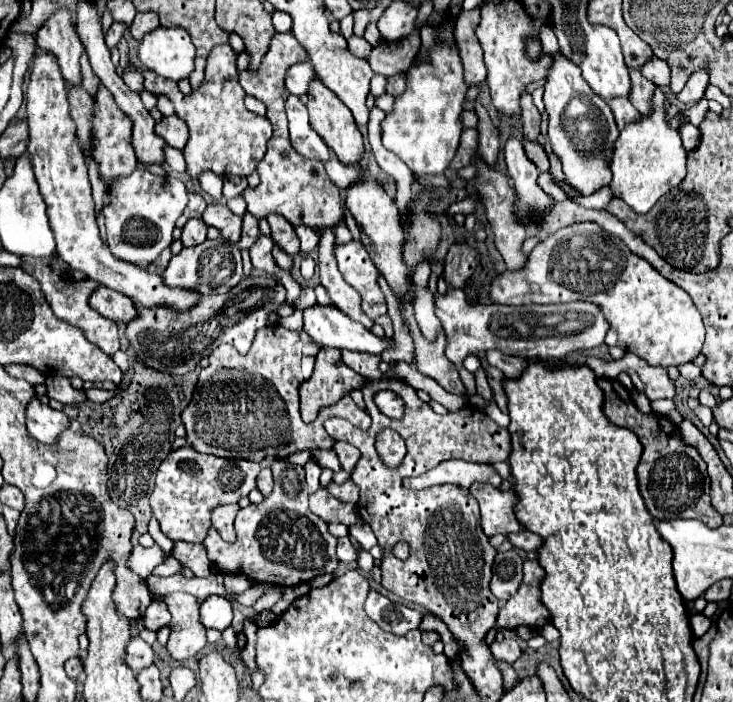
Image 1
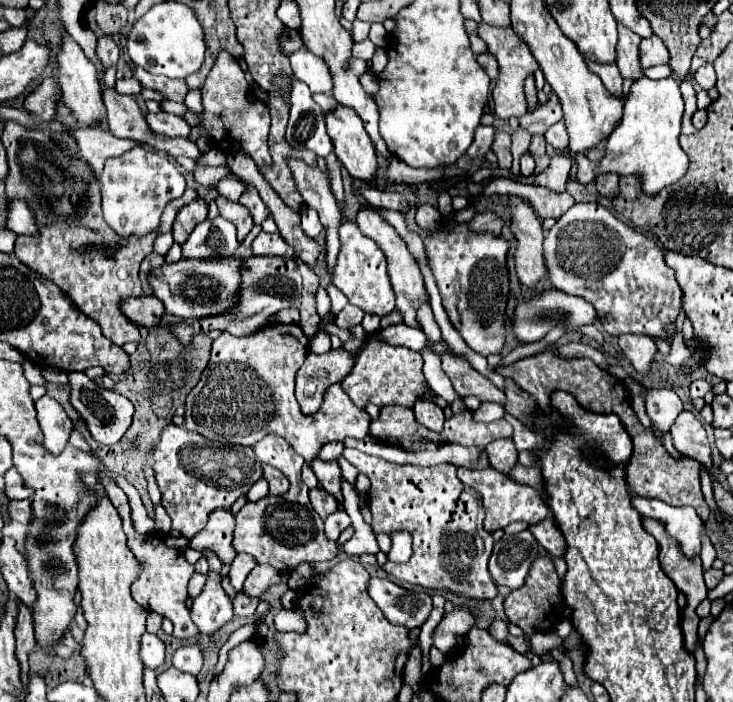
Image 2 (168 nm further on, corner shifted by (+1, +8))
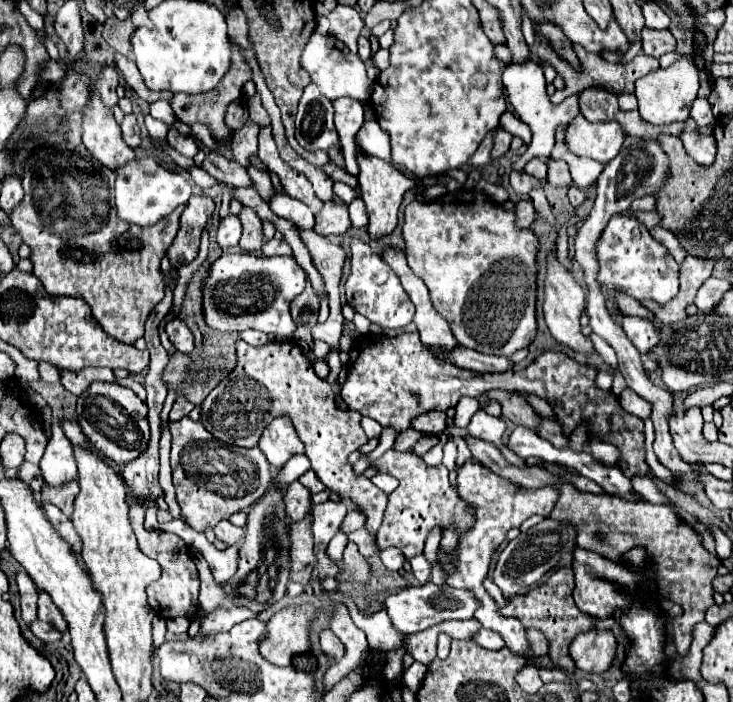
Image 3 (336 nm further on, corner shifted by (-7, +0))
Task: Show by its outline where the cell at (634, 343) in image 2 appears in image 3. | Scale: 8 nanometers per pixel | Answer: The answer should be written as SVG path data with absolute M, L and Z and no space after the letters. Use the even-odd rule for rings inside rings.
M626 316L622 320L622 328L624 328L628 340L636 346L636 350L640 354L648 354L658 344L658 332L656 332L656 328L648 320L644 320L644 318Z

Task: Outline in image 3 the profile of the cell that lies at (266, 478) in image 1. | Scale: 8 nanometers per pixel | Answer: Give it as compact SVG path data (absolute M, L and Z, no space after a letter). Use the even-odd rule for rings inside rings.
M298 480L288 484L286 492L284 492L284 504L286 504L286 512L288 516L298 522L308 514L310 508L310 492L306 486L302 486Z

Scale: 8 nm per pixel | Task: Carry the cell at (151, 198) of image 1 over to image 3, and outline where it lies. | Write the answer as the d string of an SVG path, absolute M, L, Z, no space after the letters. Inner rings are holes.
M150 156L134 158L132 162L126 162L124 166L116 168L114 172L116 172L114 198L116 198L118 218L128 224L136 224L140 228L154 226L158 220L168 216L176 206L186 204L192 196L192 186L182 174L164 168Z

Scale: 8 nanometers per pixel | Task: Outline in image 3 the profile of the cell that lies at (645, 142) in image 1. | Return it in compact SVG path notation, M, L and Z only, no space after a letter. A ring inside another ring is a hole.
M682 56L670 68L654 70L648 76L636 80L636 98L638 98L638 112L644 122L648 124L674 124L686 122L690 118L690 106L696 100L698 92L698 68L692 62L692 56Z

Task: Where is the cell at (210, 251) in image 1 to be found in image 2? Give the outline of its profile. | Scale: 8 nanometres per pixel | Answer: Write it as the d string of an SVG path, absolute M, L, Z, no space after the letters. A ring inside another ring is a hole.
M222 216L214 220L200 222L186 244L182 244L184 258L212 258L212 256L232 256L238 248L236 228Z

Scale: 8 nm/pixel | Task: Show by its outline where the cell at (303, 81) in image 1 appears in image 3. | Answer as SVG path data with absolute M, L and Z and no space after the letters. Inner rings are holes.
M312 34L302 58L300 58L300 66L310 74L310 80L320 88L320 94L324 94L328 100L336 100L342 96L366 102L370 100L372 94L372 82L366 76L366 64L352 54L340 40L336 40L330 34Z

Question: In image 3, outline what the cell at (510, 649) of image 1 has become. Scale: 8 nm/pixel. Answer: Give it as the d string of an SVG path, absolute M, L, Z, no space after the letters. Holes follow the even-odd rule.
M528 630L528 644L530 644L530 650L536 656L546 656L548 654L548 642L538 630Z

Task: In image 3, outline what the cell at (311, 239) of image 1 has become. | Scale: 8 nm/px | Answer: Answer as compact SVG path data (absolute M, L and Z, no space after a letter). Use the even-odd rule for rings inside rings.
M334 200L334 202L326 202L322 210L316 214L314 232L324 238L336 238L342 232L346 232L348 226L350 226L348 208Z

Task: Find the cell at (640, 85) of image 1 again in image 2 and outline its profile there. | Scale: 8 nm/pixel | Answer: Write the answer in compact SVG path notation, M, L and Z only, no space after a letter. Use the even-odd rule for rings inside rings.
M618 24L618 46L616 46L616 64L624 78L638 80L642 76L642 66L638 58L640 36L634 34L630 28Z

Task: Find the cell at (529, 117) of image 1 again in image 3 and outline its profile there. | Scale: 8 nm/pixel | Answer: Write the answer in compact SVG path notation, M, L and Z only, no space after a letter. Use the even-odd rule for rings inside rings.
M548 162L548 182L552 186L572 186L572 178L568 172L568 164L566 162Z

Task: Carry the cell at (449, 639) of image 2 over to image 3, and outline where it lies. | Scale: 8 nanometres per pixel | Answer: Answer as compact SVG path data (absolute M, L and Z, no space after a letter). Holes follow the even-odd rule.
M480 630L478 634L476 634L476 638L472 638L478 646L482 646L482 648L488 648L488 650L500 650L500 648L504 648L504 640L502 638L498 638L498 634L496 632L490 632L490 630Z

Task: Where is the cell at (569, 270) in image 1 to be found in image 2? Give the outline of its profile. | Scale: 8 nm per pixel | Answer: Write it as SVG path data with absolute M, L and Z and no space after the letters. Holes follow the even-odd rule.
M594 202L594 204L574 204L566 214L562 214L560 220L558 220L558 224L548 230L548 236L546 236L546 240L544 240L544 256L546 256L546 266L548 266L548 280L550 280L558 290L562 290L562 292L566 292L566 294L572 294L572 296L580 296L580 298L592 302L592 306L596 308L598 318L600 318L602 324L604 324L604 330L606 330L608 334L612 334L612 336L620 336L620 334L648 334L648 336L662 336L662 338L666 338L664 326L668 326L670 322L674 322L674 320L678 318L680 304L682 304L682 290L680 290L680 286L678 286L678 282L676 282L674 272L672 272L672 270L666 266L666 262L664 262L664 248L662 248L660 244L656 244L656 240L648 238L644 232L640 232L640 230L636 230L636 228L624 224L620 218L616 218L616 216L614 216L608 208L604 208L602 204L596 204L596 202Z

